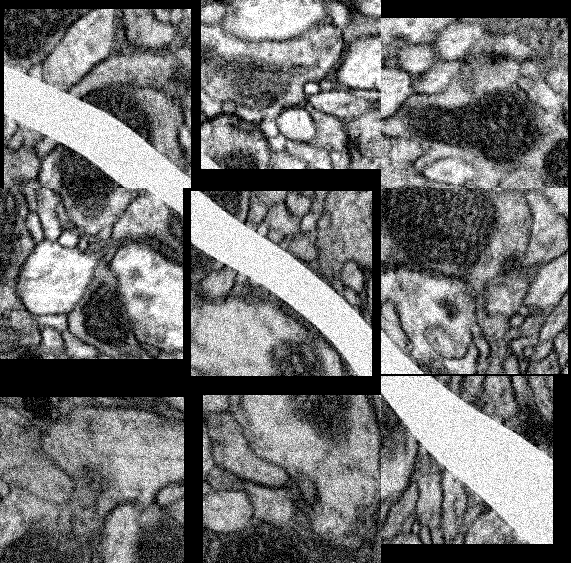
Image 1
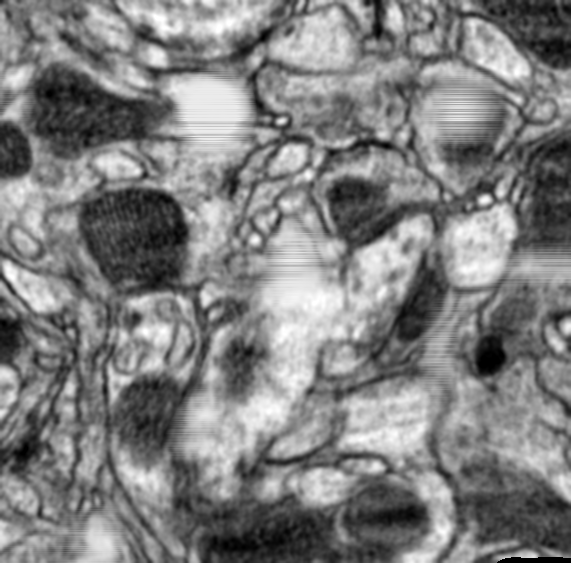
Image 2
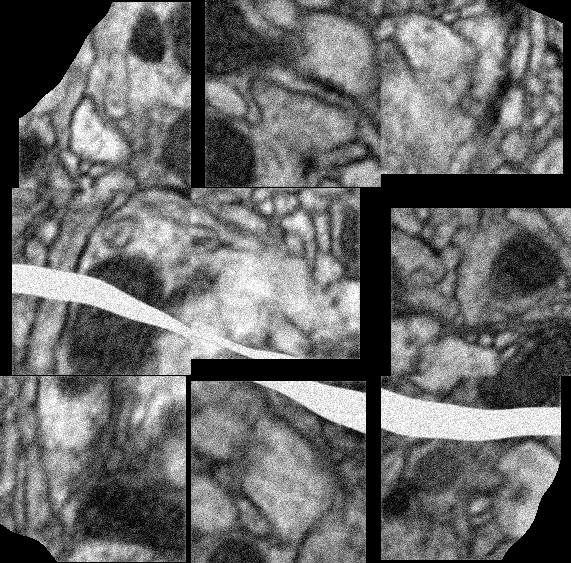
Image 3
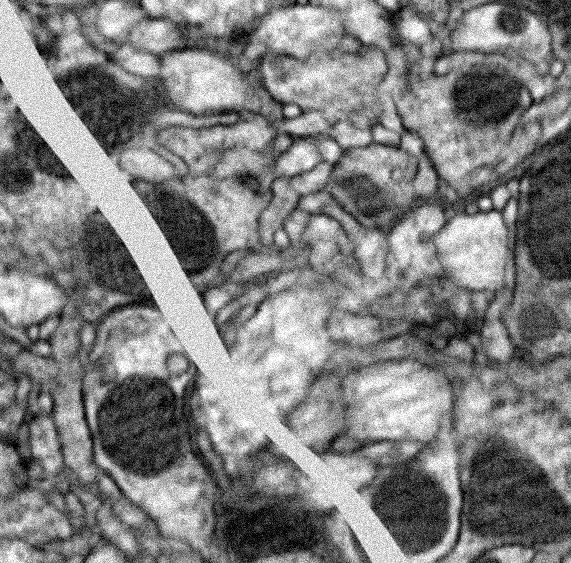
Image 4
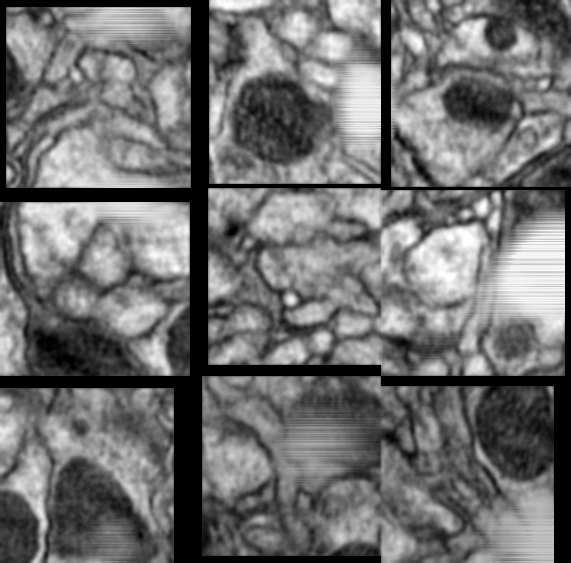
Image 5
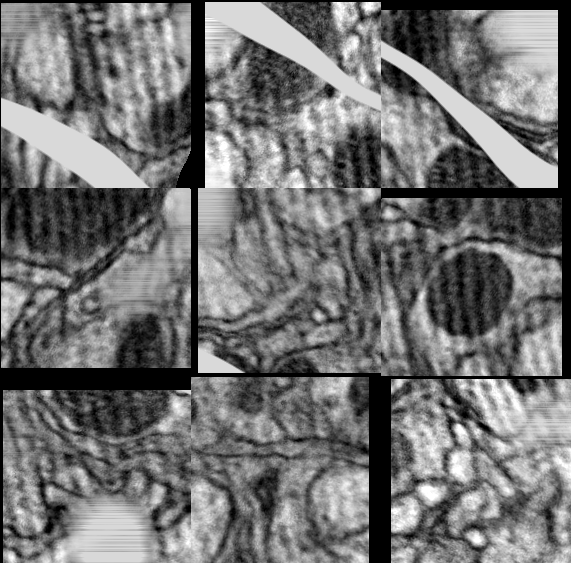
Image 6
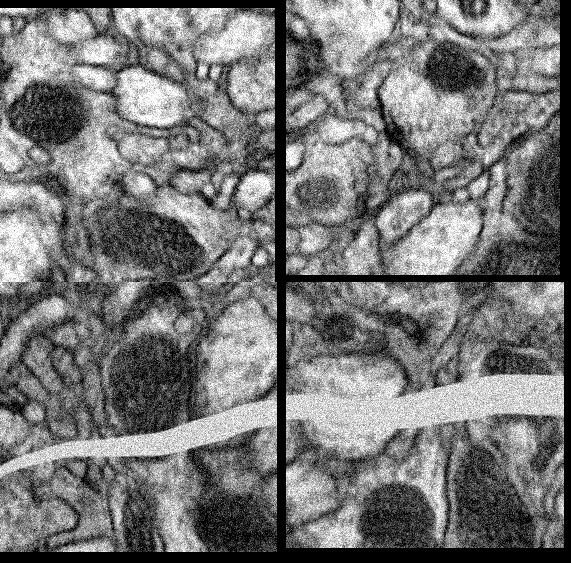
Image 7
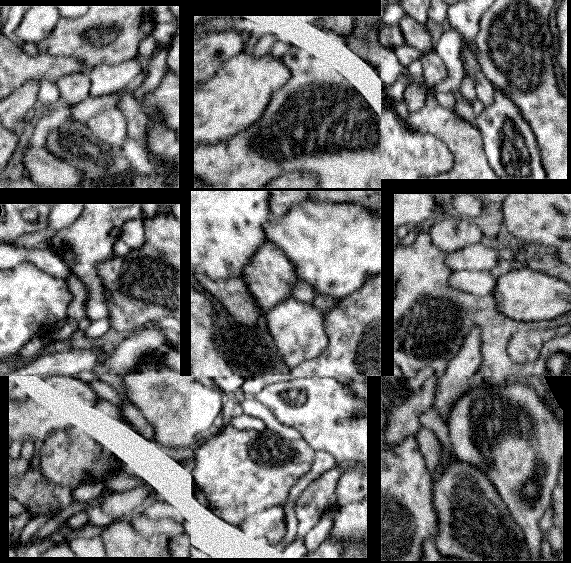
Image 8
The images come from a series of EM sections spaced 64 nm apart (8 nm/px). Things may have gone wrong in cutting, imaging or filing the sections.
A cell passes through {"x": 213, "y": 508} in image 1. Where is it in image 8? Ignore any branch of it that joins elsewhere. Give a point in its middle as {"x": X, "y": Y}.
{"x": 300, "y": 333}

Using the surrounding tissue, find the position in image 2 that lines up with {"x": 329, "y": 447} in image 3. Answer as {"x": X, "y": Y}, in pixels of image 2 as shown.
{"x": 397, "y": 365}

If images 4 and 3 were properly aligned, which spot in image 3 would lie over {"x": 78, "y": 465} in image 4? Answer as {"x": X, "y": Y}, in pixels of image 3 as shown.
{"x": 40, "y": 342}

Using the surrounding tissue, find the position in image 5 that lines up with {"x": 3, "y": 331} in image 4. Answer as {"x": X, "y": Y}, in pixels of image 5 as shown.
{"x": 219, "y": 502}

